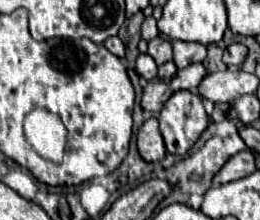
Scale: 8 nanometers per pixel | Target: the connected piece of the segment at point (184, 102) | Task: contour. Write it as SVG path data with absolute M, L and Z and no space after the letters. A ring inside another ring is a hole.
M190 90L174 92L164 104L158 120L166 150L180 156L190 150L210 122L202 98Z

